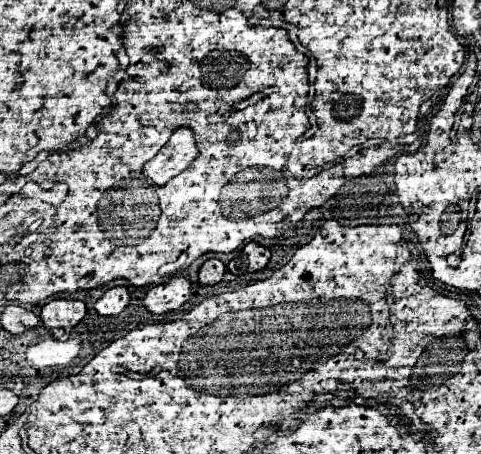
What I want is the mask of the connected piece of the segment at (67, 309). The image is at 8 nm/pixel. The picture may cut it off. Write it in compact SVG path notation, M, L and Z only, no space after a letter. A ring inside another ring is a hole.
M50 300L42 312L40 312L40 320L42 324L52 332L54 328L64 328L64 332L68 334L82 318L86 316L86 304L82 300Z

